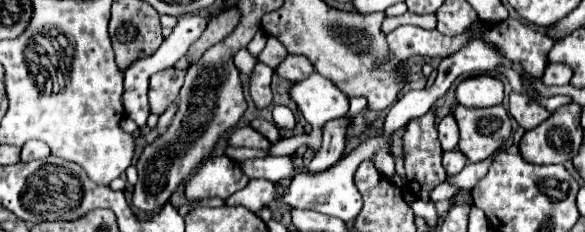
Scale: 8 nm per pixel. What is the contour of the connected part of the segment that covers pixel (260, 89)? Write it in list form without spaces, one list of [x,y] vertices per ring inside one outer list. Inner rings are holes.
[[[256,62],[254,66],[254,76],[250,80],[250,96],[256,104],[258,110],[268,108],[272,102],[272,92],[270,92],[270,78],[272,78],[272,68],[266,64]]]

